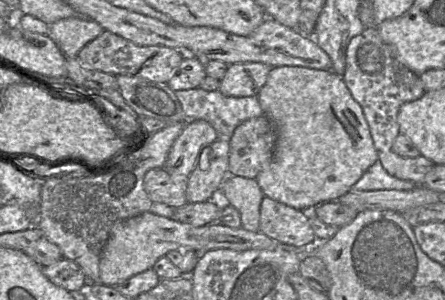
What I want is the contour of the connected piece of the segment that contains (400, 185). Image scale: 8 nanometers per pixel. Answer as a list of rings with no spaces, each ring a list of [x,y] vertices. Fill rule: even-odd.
[[[377,160],[352,186],[352,191],[412,190],[417,185],[412,181],[401,180],[389,175]]]

